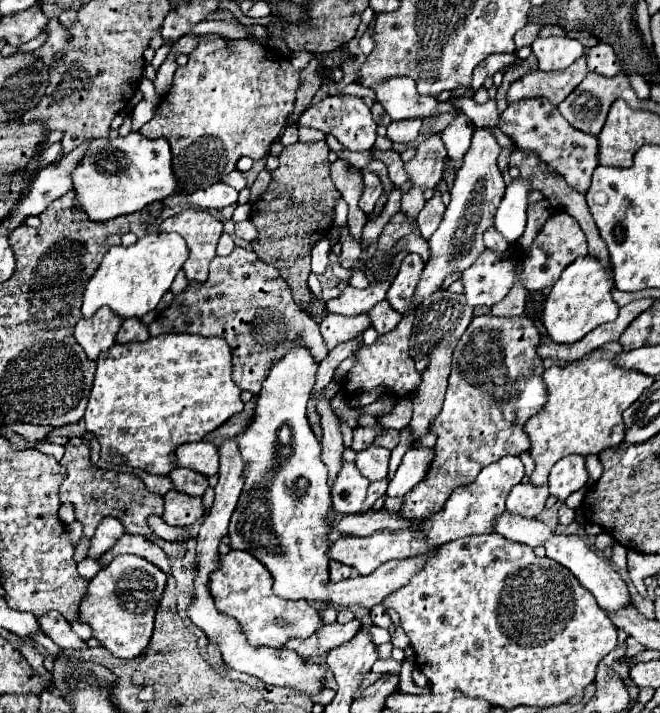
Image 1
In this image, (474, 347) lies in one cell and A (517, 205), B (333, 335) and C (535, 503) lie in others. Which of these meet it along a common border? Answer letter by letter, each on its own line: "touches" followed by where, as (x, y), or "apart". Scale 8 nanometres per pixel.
A: apart
B: apart
C: apart

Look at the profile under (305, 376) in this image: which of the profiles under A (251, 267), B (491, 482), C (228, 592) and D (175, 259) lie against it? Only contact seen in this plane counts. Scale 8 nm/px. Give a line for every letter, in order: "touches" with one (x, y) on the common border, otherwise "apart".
A: touches (283, 356)
B: touches (397, 560)
C: touches (271, 576)
D: apart

